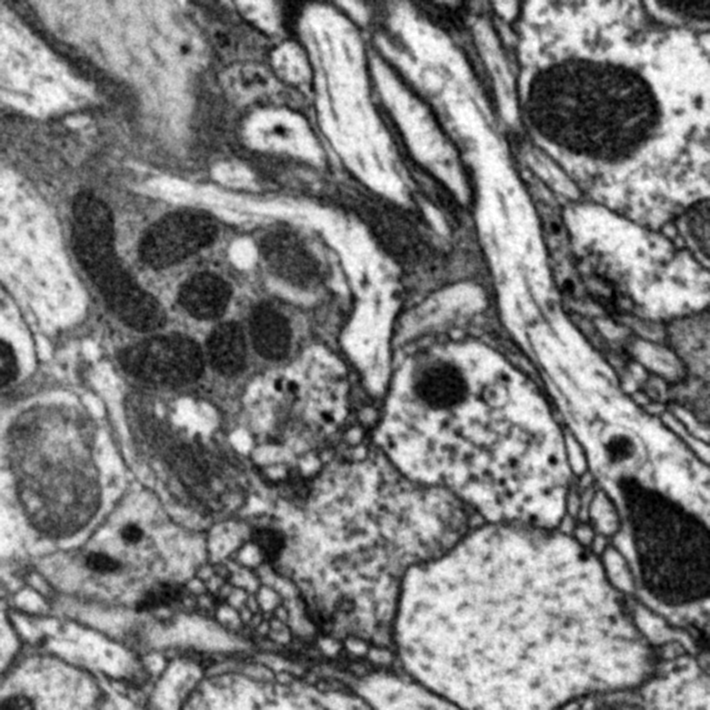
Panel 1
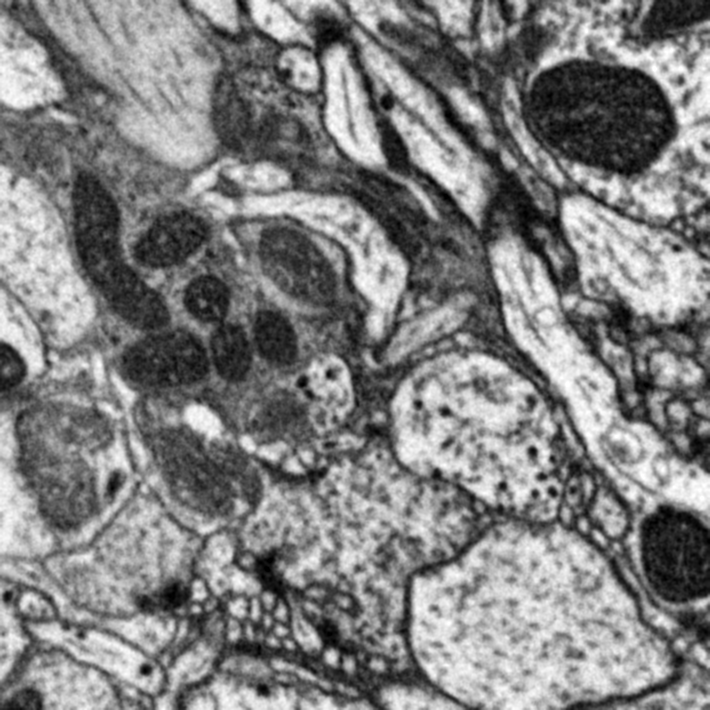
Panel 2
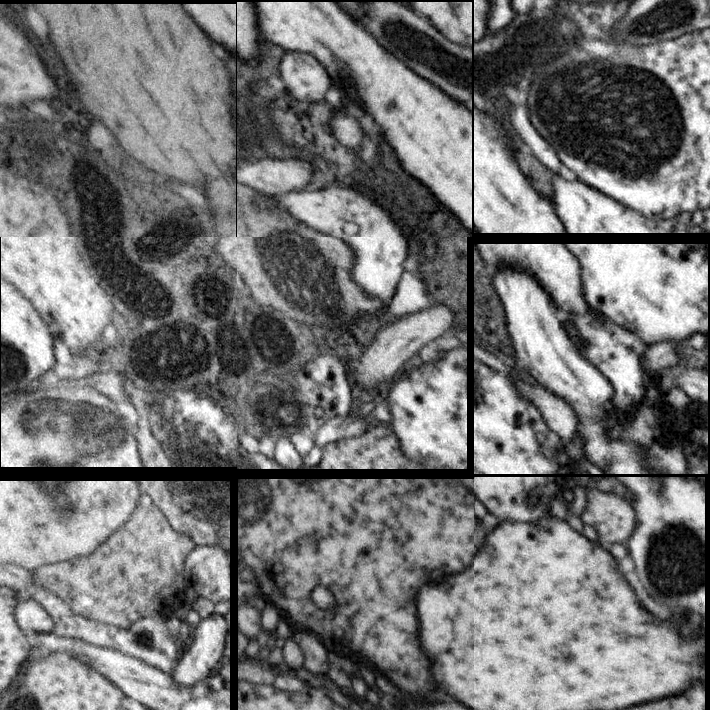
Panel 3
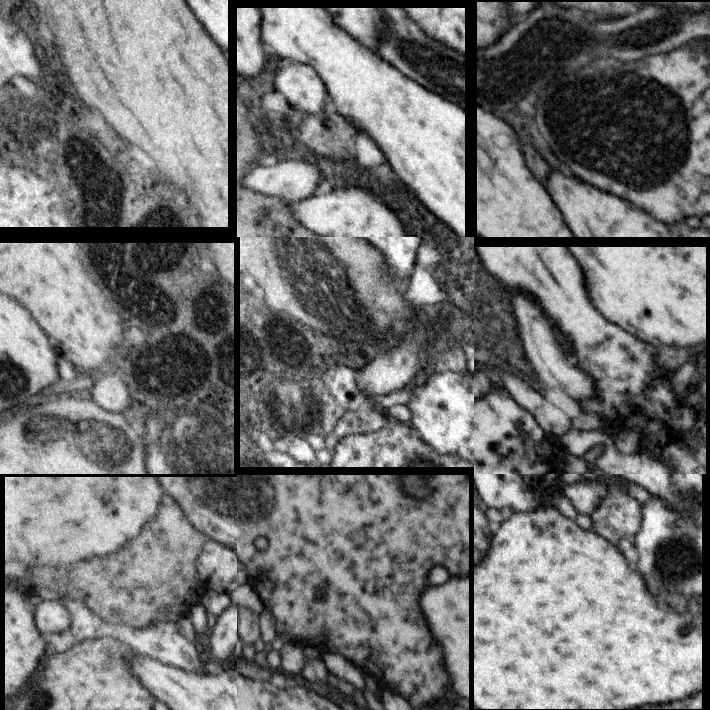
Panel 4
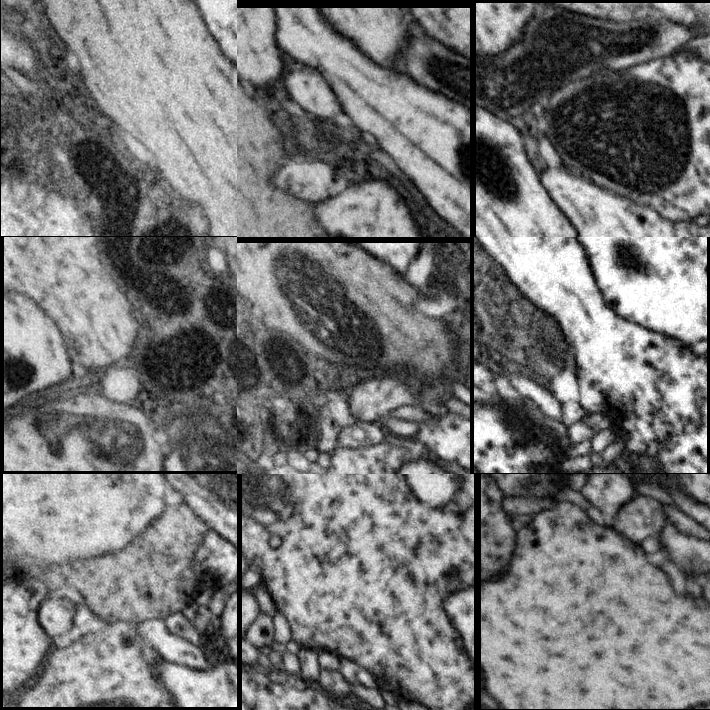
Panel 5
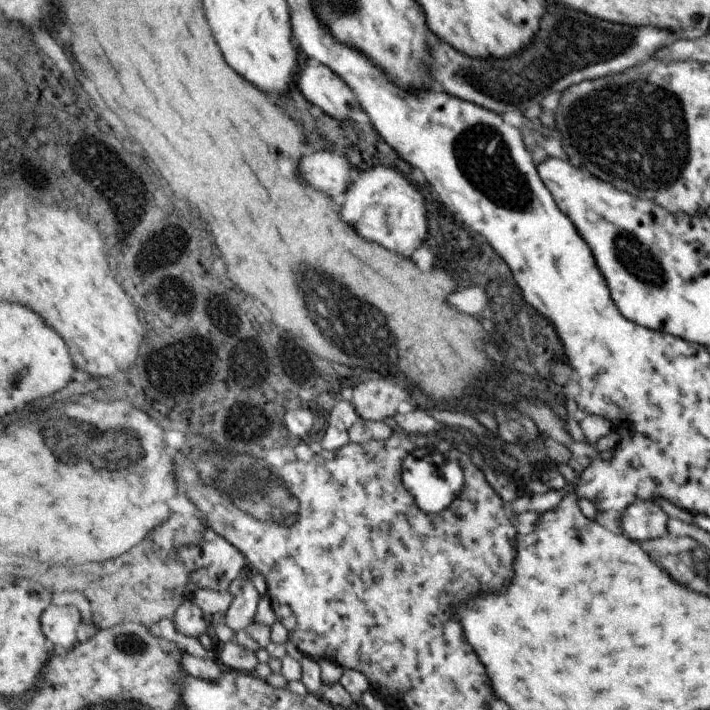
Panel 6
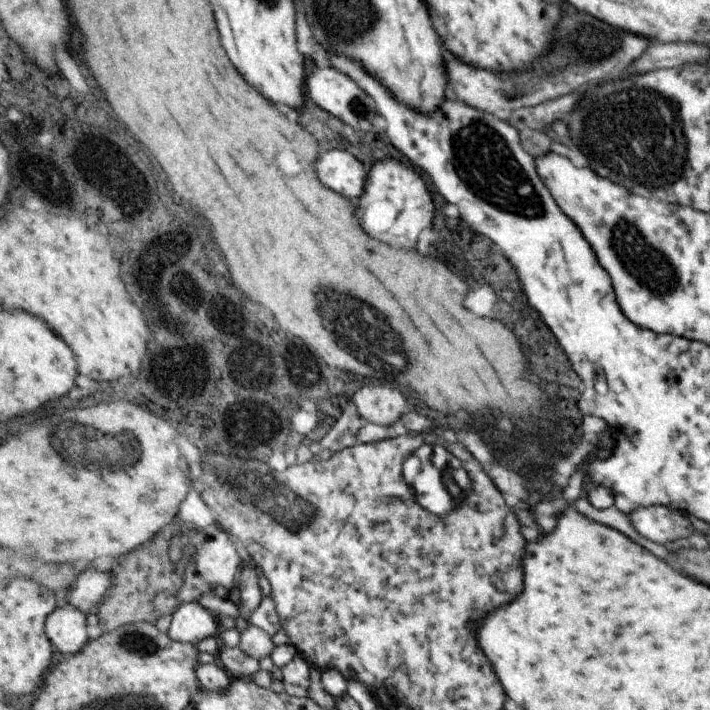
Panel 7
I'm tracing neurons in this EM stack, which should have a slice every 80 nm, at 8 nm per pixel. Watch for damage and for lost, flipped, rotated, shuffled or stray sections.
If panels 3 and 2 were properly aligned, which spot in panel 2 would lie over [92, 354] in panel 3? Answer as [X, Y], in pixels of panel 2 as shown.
[92, 360]

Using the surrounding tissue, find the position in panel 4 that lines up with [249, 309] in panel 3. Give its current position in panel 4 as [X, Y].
[259, 307]

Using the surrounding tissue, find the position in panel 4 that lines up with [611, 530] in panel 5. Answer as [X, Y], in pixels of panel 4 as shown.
[596, 530]

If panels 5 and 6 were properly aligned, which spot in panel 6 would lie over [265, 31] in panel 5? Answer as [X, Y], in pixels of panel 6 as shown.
[269, 24]

